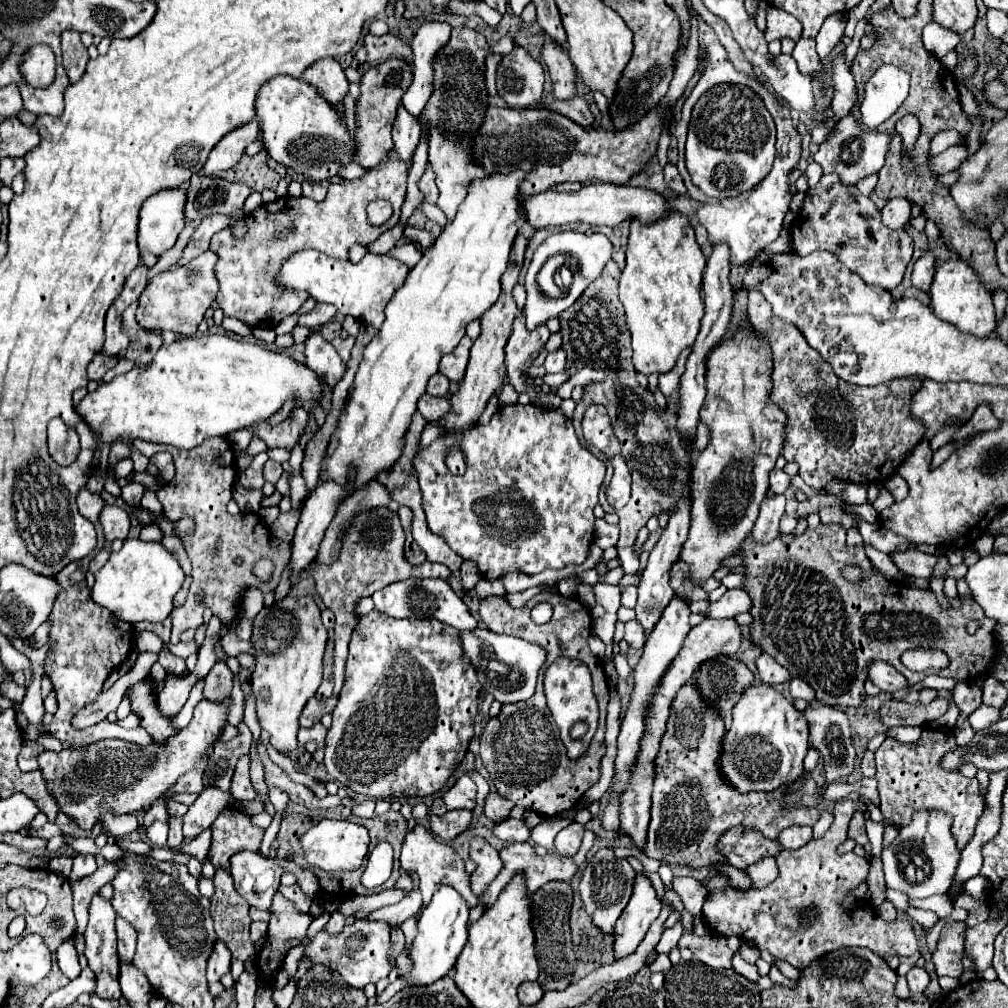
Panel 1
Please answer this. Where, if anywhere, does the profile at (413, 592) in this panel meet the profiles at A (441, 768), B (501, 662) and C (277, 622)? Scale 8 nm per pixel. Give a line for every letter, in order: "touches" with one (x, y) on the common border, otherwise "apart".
A: touches (418, 617)
B: touches (470, 631)
C: apart

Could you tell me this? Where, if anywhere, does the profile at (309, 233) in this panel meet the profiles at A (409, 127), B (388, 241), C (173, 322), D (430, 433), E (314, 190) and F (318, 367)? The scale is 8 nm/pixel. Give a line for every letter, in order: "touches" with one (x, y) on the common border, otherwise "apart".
A: touches (402, 159)
B: touches (382, 234)
C: touches (214, 273)
D: apart
E: touches (314, 200)
F: apart

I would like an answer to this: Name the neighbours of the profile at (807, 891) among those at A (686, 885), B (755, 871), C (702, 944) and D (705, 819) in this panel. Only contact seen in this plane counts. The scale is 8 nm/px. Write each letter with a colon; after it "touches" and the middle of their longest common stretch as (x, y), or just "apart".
A: touches (703, 902)
B: touches (771, 881)
C: touches (718, 934)
D: touches (836, 801)

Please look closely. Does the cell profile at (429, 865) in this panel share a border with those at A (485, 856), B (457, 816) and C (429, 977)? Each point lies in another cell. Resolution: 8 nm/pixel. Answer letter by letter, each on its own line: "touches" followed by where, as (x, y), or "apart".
A: touches (470, 887)
B: touches (436, 837)
C: touches (451, 888)

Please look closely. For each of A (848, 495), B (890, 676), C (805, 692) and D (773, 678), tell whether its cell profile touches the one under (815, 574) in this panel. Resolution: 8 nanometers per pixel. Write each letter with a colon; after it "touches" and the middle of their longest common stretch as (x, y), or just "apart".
A: apart
B: touches (891, 666)
C: touches (806, 683)
D: touches (778, 663)

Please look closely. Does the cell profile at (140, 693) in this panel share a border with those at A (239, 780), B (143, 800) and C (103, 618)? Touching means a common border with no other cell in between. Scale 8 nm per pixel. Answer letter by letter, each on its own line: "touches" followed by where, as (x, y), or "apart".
A: apart
B: touches (167, 741)
C: touches (147, 733)

